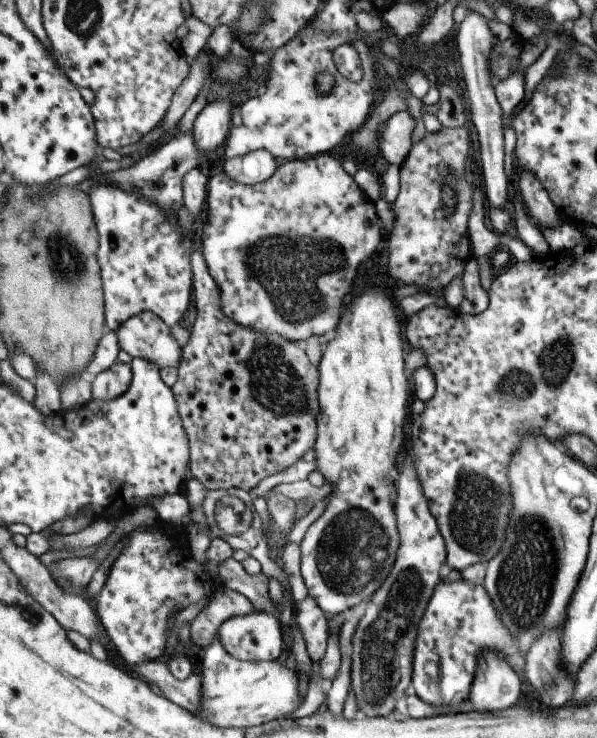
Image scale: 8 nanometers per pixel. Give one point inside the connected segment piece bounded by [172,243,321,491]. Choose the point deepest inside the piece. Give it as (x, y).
(250, 402)

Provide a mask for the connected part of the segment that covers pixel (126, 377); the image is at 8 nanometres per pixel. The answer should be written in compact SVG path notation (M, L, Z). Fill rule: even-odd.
M117 362L100 372L92 382L93 399L108 401L123 396L133 384L132 363Z

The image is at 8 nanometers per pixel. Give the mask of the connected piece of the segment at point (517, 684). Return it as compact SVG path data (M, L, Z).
M491 649L478 664L469 700L482 713L503 712L524 699L521 688L523 680L508 658Z

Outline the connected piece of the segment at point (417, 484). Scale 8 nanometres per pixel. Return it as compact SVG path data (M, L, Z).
M412 452L404 458L403 468L399 477L399 494L396 496L396 513L398 514L398 527L402 545L399 549L399 558L390 577L379 588L378 592L367 602L366 611L359 619L355 632L352 635L352 663L351 684L354 691L359 713L369 717L387 717L395 710L399 696L405 694L414 677L414 656L420 622L425 616L437 585L442 582L446 569L447 545L446 538L442 535L438 520L430 509L430 502L423 490L422 480L414 466Z

